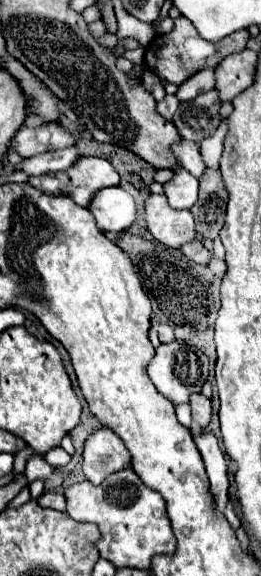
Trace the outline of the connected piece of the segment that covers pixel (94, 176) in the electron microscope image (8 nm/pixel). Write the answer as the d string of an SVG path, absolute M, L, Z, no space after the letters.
M81 157L71 169L31 177L29 183L43 193L69 195L77 205L89 207L91 197L95 197L99 189L119 185L119 173L115 173L107 159Z

